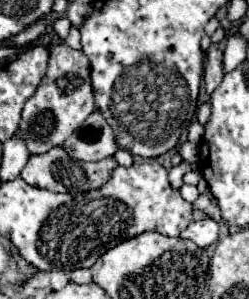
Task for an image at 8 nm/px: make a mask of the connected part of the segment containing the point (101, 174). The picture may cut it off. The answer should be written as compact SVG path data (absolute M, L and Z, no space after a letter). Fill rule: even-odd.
M57 146L57 148L49 150L47 154L31 156L27 166L21 172L21 178L31 186L45 188L51 192L79 194L79 192L89 192L89 190L97 190L99 186L103 186L111 178L111 172L115 168L117 168L117 160L113 156L99 160L99 162L77 162L77 160L71 160L61 146Z

